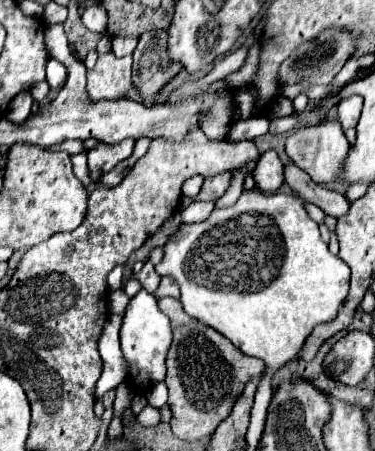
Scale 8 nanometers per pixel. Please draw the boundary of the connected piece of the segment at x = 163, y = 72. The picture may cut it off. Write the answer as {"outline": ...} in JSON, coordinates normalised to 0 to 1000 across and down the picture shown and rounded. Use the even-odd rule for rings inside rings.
{"outline":[[[405,64],[368,86],[368,104],[357,109],[357,153],[352,153],[352,180],[363,197],[384,211],[384,224],[395,233],[411,228],[411,215],[421,202],[480,157],[480,140],[459,135],[448,126],[448,73],[437,64]]]}

